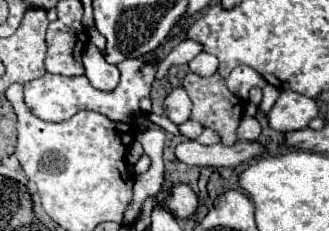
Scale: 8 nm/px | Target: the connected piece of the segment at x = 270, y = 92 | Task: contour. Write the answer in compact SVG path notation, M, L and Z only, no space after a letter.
M265 85L265 87L263 87L263 101L261 101L261 105L259 105L259 111L269 113L271 107L275 105L279 93L281 93L281 91L279 91L277 87L273 87L273 85Z

